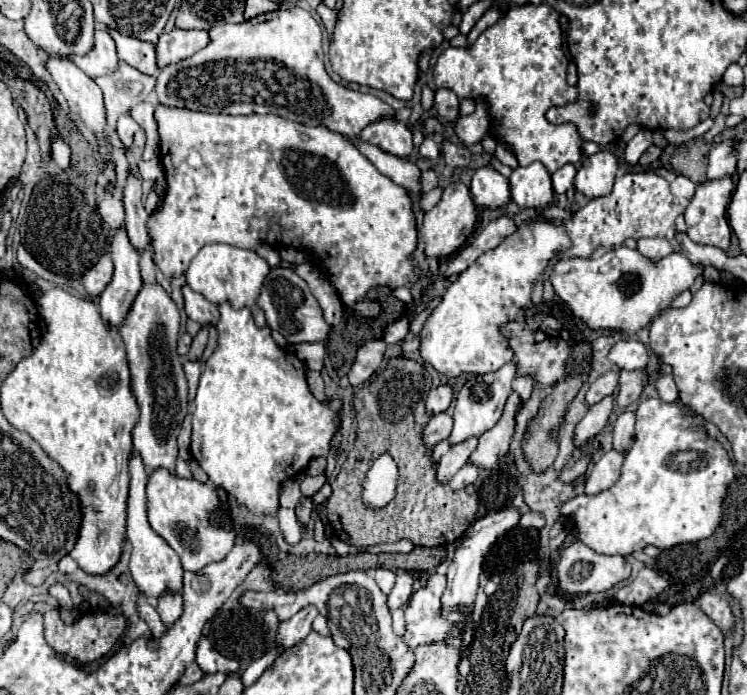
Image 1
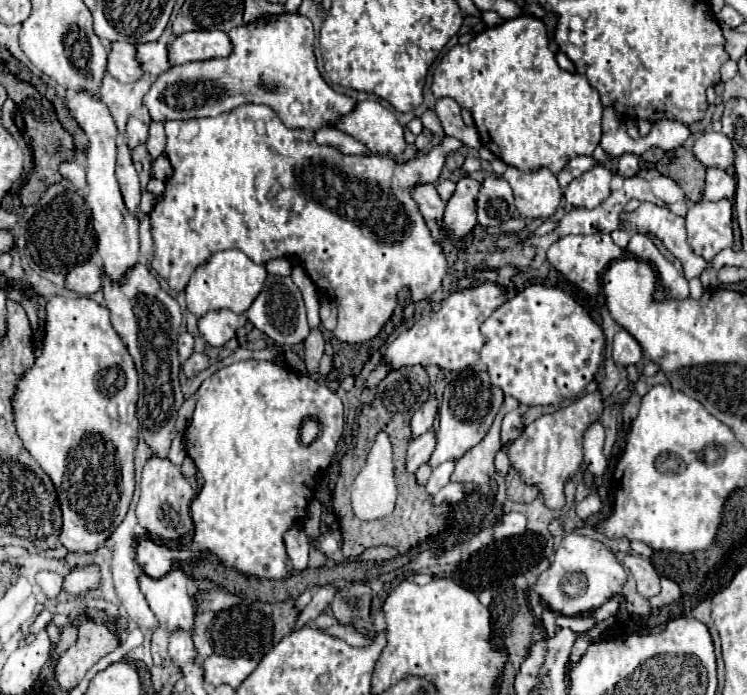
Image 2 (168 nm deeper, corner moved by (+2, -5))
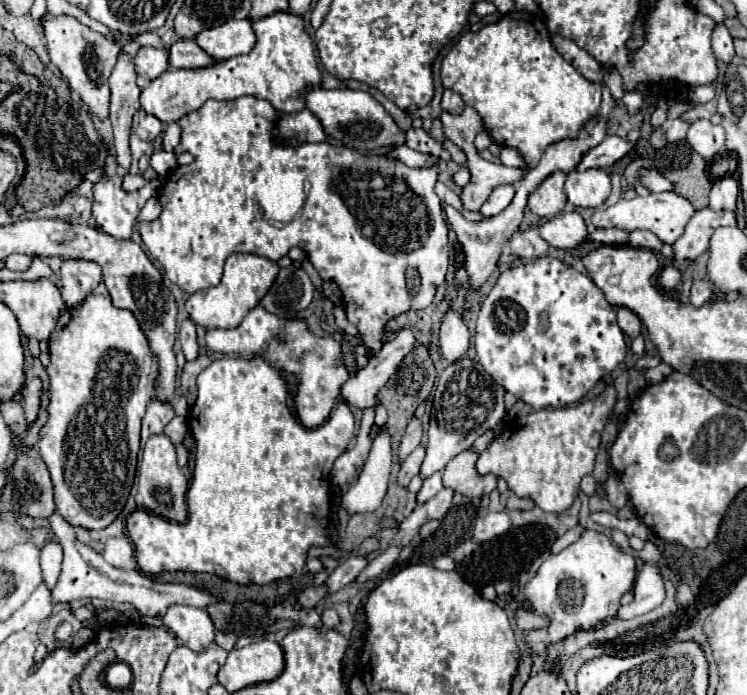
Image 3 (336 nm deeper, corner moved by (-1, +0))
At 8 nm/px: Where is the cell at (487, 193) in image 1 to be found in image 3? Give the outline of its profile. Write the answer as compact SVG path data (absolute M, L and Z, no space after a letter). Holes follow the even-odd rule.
M508 183L508 185L498 185L498 187L490 193L488 201L482 205L480 213L482 213L484 217L494 217L494 215L502 213L502 211L510 205L510 201L514 199L514 193L516 193L514 185L510 185L510 183Z

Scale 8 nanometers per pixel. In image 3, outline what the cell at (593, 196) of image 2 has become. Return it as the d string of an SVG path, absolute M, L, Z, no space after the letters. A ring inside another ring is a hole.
M588 169L584 173L570 171L564 191L576 207L598 207L610 195L610 175L604 169Z

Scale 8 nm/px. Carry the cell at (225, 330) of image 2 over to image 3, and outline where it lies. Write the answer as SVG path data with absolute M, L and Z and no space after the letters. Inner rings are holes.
M260 305L250 309L236 329L208 329L206 345L216 353L236 353L248 359L264 357L274 367L286 373L296 373L300 377L298 395L294 397L296 413L306 429L316 429L328 419L342 383L350 377L346 367L340 363L340 343L334 337L316 337L308 333L304 321L284 321L264 311Z

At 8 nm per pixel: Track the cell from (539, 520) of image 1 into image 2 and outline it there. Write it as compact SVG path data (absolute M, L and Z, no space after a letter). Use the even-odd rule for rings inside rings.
M517 512L503 514L501 520L497 520L497 524L493 526L493 538L501 540L515 534L523 534L525 526L527 526L527 518L523 514L517 514Z

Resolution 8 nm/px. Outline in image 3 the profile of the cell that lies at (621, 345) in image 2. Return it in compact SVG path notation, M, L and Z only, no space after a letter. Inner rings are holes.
M618 307L618 325L626 333L626 337L630 337L630 339L636 339L640 335L640 329L642 329L640 319L624 307Z

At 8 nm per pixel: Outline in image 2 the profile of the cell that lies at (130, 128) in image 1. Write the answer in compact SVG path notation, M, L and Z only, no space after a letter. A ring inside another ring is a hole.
M131 118L127 122L127 146L133 150L137 148L139 144L145 144L147 142L147 124L137 120L137 118Z

